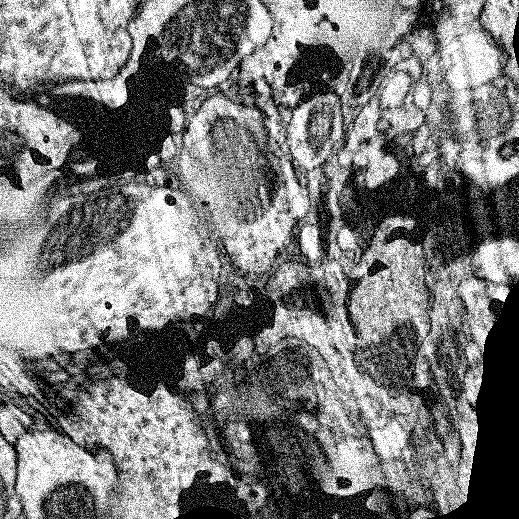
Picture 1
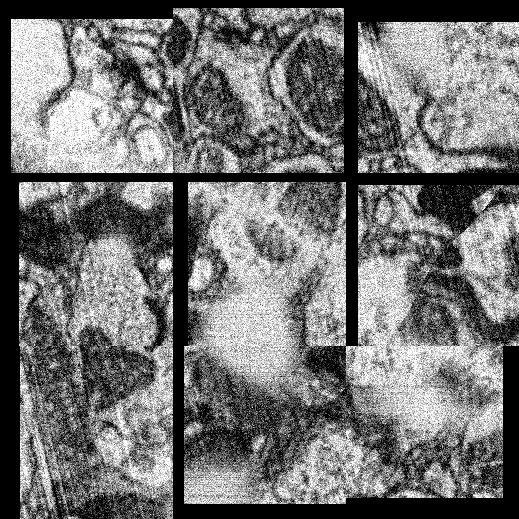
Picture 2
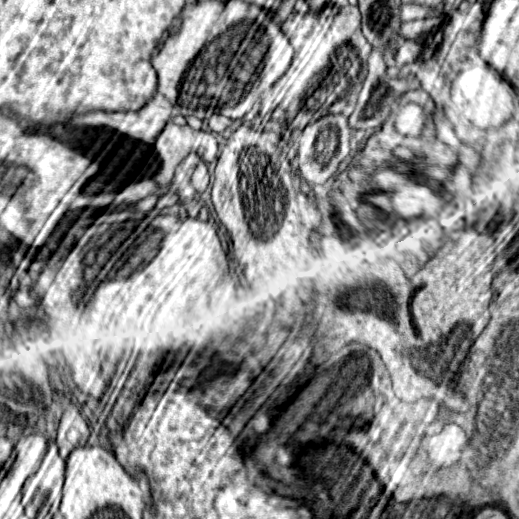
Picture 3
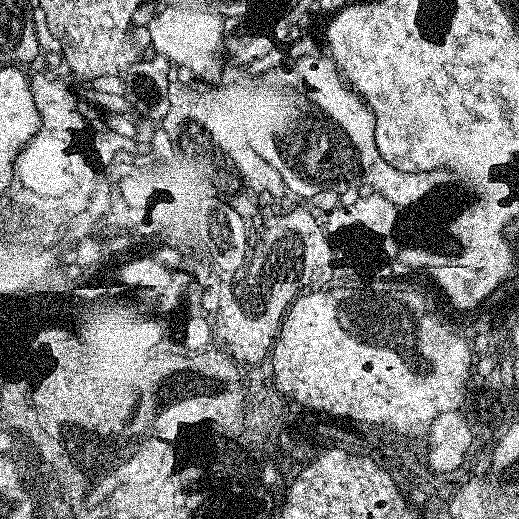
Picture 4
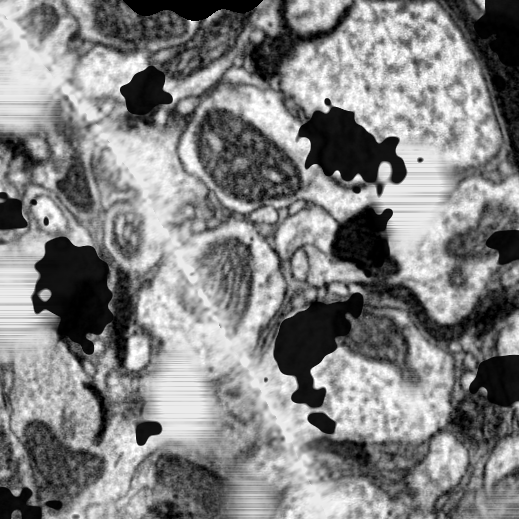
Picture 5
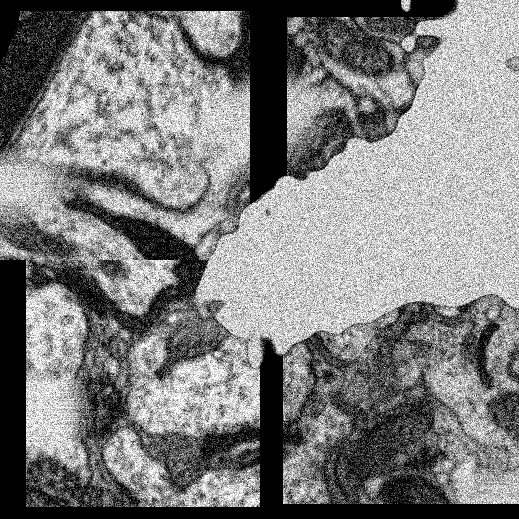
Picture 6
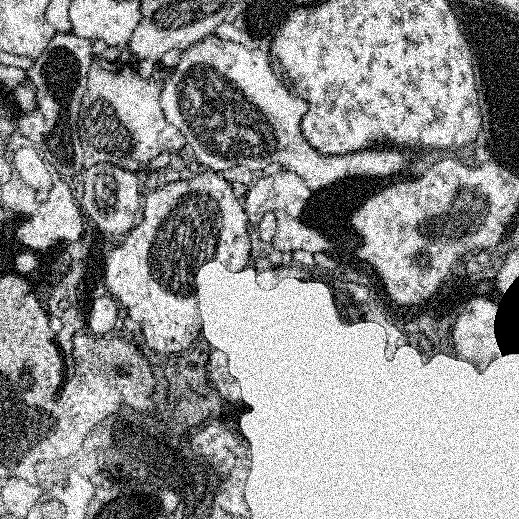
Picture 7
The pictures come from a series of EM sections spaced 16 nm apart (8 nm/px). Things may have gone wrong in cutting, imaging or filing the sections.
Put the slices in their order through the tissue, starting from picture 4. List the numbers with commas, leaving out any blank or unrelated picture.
4, 3, 1, 2, 5, 7, 6

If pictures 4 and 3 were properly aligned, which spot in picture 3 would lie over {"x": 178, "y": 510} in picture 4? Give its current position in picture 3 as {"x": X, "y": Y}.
{"x": 375, "y": 444}

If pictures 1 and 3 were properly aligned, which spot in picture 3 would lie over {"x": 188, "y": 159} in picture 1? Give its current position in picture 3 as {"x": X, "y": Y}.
{"x": 219, "y": 187}

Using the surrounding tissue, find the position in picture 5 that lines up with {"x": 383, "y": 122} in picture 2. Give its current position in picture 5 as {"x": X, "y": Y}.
{"x": 284, "y": 168}

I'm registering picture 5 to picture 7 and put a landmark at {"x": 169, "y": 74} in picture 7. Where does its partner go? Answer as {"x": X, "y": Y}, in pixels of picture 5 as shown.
{"x": 185, "y": 123}

